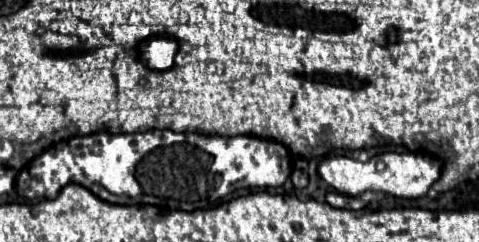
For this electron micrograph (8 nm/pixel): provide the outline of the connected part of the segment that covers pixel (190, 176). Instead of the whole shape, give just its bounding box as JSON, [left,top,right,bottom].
[17,129,291,211]

